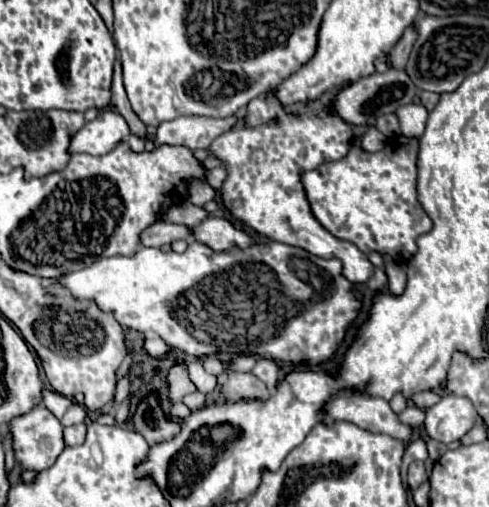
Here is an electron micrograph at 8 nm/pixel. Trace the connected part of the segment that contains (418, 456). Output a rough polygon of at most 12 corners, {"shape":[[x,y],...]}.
{"shape":[[412,440],[404,452],[404,466],[414,460],[426,460],[428,448],[424,440]]}

